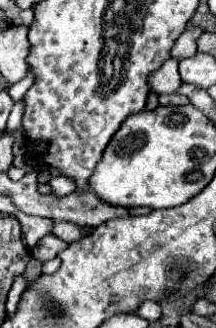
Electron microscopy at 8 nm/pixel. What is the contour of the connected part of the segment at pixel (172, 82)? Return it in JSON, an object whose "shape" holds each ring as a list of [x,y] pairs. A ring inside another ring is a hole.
{"shape":[[[166,60],[148,76],[148,86],[154,94],[171,94],[182,84],[178,76],[178,60]]]}

